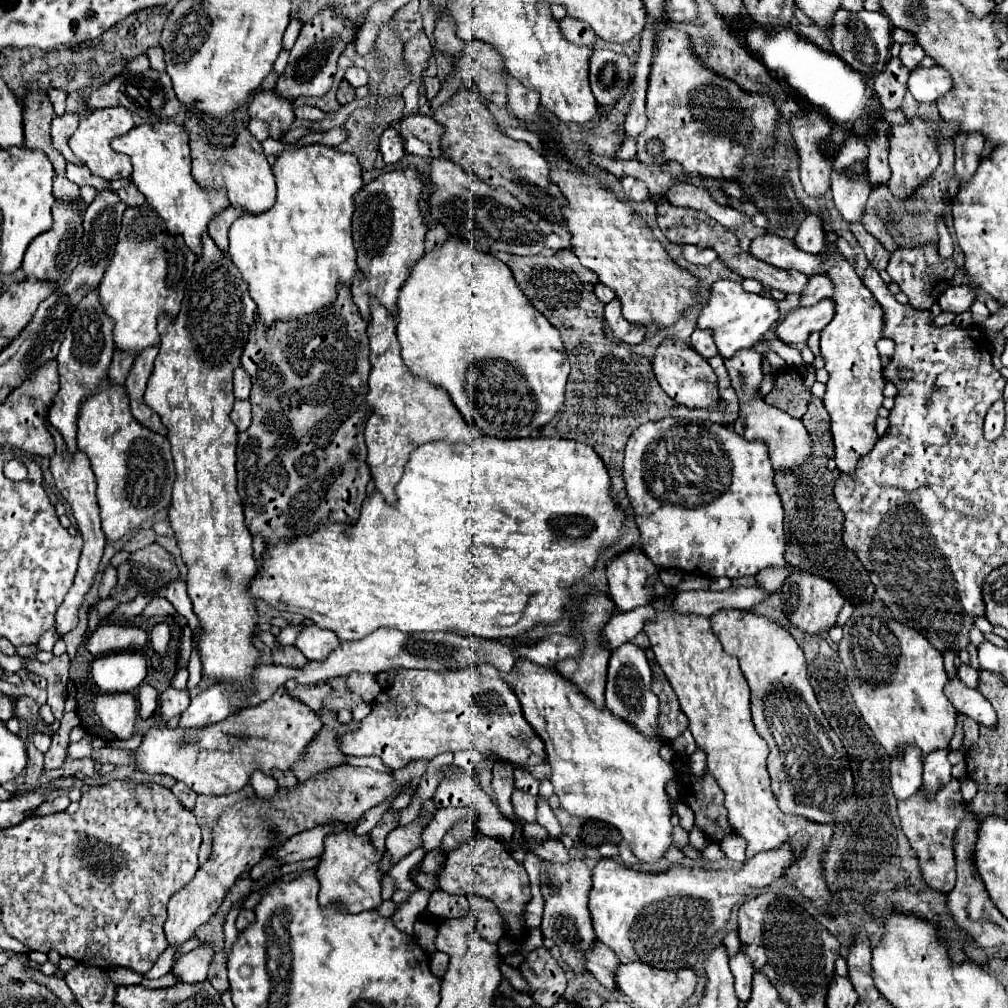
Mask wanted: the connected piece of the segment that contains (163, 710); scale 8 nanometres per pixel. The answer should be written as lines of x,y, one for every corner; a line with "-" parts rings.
168,688
160,696
160,716
166,722
172,720
172,718
176,718
176,716
180,716
188,706
190,706
190,694
186,690

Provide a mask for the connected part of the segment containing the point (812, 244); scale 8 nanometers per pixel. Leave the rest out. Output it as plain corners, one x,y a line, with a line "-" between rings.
810,212
804,218
804,222
800,224
798,234
794,238
794,244
800,250
810,252
810,254
824,252
824,248
826,248
826,234
824,234
824,228
822,228
822,222
820,222
820,216
818,214
812,214

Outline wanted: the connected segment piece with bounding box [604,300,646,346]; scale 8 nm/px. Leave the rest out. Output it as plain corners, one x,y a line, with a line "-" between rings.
612,300
610,304
606,304
604,308
604,320
608,322
608,326
612,328
614,336
626,344
640,344
644,340
644,334
646,334
646,328
644,326
634,326
630,324
622,312
620,312
620,302
618,300

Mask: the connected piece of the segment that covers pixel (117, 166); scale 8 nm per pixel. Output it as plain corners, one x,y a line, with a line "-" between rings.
124,106
94,110
94,112
88,112
86,116
80,118
80,126
78,126
78,130
72,134
72,138
70,138
70,148
72,148
72,152
76,154
76,158
90,168
92,174
102,176
102,178
106,178
106,180
130,178
130,174
132,174
130,158
128,158
126,154
114,152
112,146
110,146
110,142
112,142
116,136
128,134
132,128
134,128
132,114
130,114

